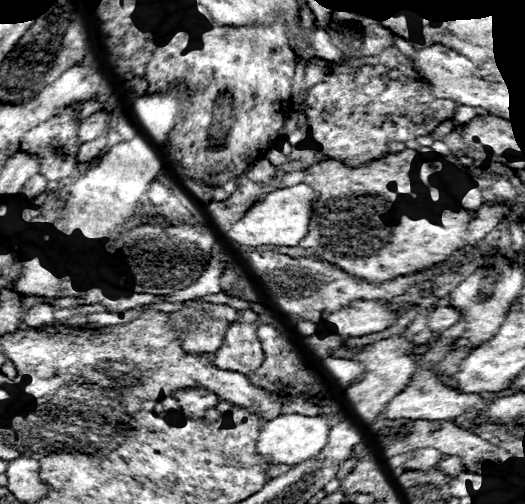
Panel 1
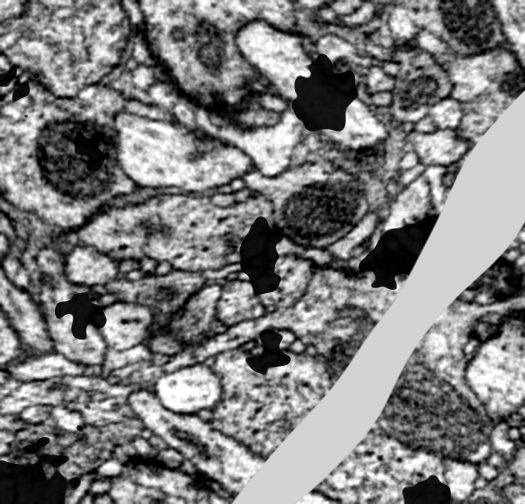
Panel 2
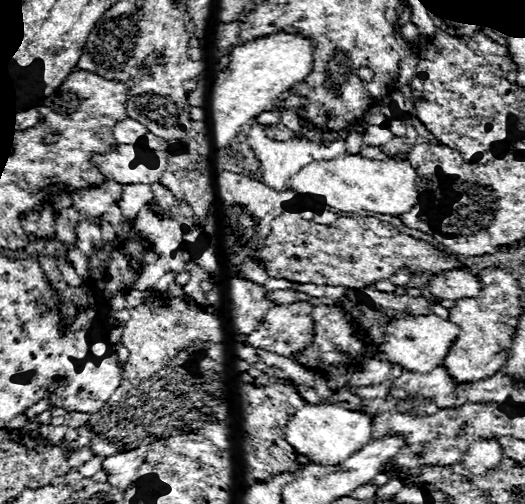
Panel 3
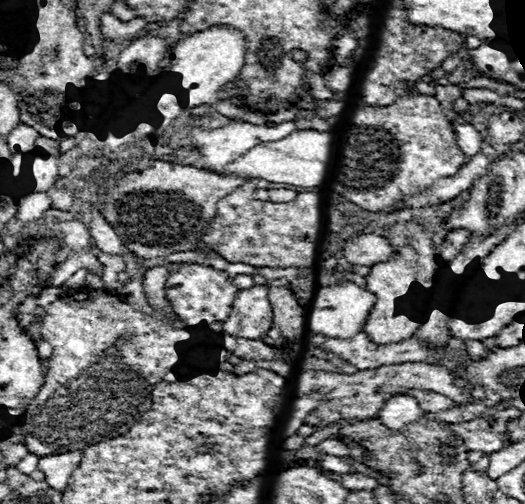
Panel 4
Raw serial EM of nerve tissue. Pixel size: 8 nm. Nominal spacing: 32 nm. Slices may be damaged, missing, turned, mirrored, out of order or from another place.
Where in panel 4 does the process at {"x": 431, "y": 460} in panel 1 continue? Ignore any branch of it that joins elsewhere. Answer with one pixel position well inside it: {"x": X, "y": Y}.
{"x": 433, "y": 402}

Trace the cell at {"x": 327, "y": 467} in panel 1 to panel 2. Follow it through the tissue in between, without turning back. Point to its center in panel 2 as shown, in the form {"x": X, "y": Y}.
{"x": 238, "y": 471}

